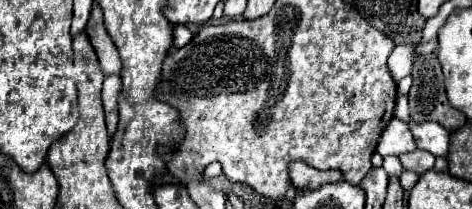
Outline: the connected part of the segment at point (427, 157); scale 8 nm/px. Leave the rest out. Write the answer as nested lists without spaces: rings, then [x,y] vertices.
[[[422,149],[410,151],[410,153],[402,153],[400,155],[400,163],[404,169],[412,169],[416,173],[424,173],[428,169],[434,167],[434,157]]]

